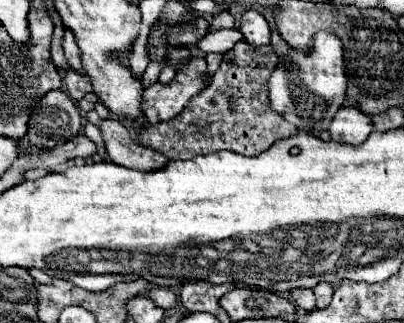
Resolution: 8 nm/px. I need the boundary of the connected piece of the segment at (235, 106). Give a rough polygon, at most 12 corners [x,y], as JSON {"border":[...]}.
{"border":[[238,41],[206,91],[140,143],[254,157],[298,129],[268,99],[280,59]]}

